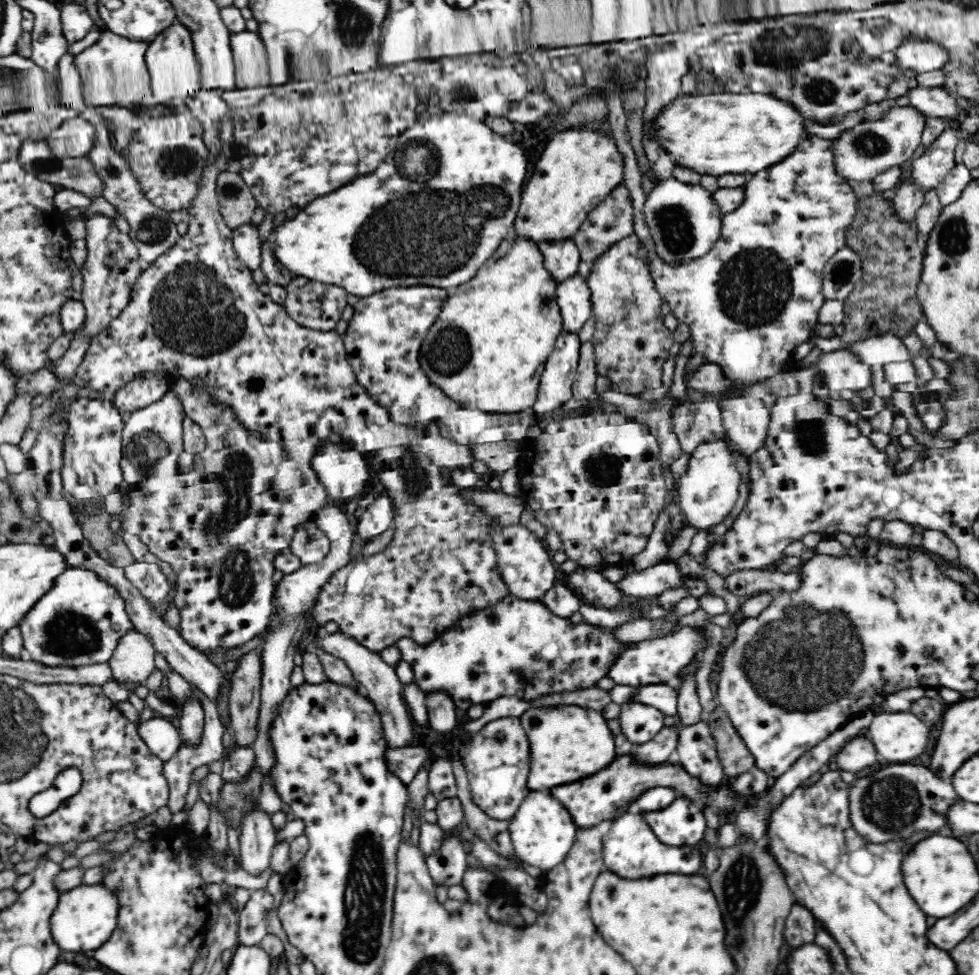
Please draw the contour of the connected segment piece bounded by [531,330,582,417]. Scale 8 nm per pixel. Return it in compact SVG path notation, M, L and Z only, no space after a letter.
M564 330L559 335L556 342L558 350L552 352L541 375L538 400L531 410L535 416L543 417L571 398L572 383L577 378L581 343L577 333Z

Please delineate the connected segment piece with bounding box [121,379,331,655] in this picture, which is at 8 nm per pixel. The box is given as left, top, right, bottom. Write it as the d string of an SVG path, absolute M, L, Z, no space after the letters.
M182 379L171 381L169 387L174 396L181 402L184 413L202 427L206 439L205 447L195 454L191 471L181 473L176 468L172 476L170 474L152 476L148 480L144 480L138 488L129 488L127 491L128 508L121 512L123 518L121 528L130 534L136 534L160 562L170 564L172 572L177 576L177 593L173 596L173 602L180 615L180 622L178 622L177 627L179 635L192 648L200 650L205 655L206 652L216 652L218 648L223 648L222 652L230 652L230 650L244 646L249 640L255 639L256 636L264 632L268 619L274 614L274 602L276 602L276 597L274 597L276 596L276 583L273 579L276 570L273 560L277 552L289 546L297 524L312 520L315 512L327 506L331 501L327 496L326 489L318 482L316 473L307 466L307 463L297 463L290 456L286 456L280 442L262 440L257 432L244 428L229 408L226 408L223 404L215 403L207 390L204 390L201 386L191 386Z

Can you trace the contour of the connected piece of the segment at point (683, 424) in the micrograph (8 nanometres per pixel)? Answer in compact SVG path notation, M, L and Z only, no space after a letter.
M717 400L678 402L669 411L672 432L679 440L683 454L690 454L701 442L717 439L726 431L723 428L720 404Z

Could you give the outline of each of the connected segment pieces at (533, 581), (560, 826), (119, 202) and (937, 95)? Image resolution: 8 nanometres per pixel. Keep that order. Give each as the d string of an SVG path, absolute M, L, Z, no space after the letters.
M492 518L492 531L498 553L498 568L502 580L508 585L508 590L520 599L542 602L544 594L556 581L556 565L545 542L522 525L499 526L494 518Z
M530 792L522 802L518 814L515 814L507 823L514 855L525 863L541 868L543 873L565 859L578 832L568 811L560 806L558 800L554 800L544 792Z
M94 120L93 145L86 157L92 163L93 172L101 180L103 186L101 194L108 202L116 206L116 209L122 213L122 216L128 220L130 227L132 227L129 236L139 251L141 268L146 270L152 265L152 262L155 262L164 252L177 244L181 238L177 232L177 226L172 223L170 213L156 208L145 199L134 175L127 167L125 157L112 146L110 131L108 131L108 127L106 128L104 120Z
M917 84L917 86L909 88L905 96L909 100L908 105L924 115L953 119L958 112L956 100L942 87Z

